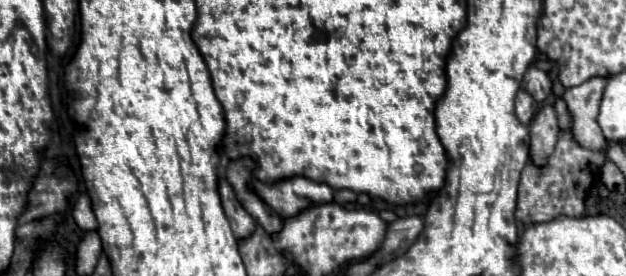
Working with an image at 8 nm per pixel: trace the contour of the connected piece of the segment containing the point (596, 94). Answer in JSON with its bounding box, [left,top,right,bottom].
[564,77,608,153]

